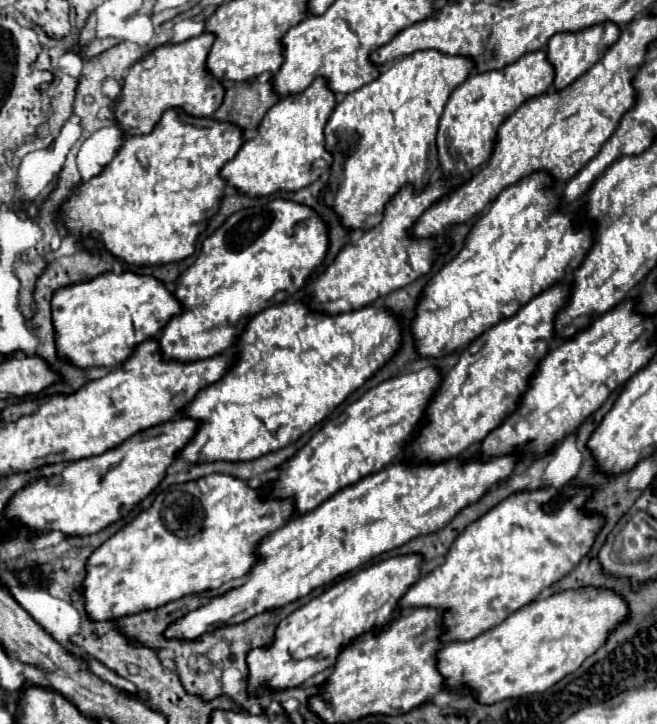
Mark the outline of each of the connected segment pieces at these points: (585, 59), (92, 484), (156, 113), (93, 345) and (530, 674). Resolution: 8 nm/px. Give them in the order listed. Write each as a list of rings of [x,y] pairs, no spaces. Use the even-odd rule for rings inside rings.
[[[605,21],[581,31],[573,31],[573,33],[557,33],[549,39],[547,43],[547,59],[549,63],[555,67],[555,89],[563,89],[569,83],[573,83],[577,77],[581,77],[587,69],[591,69],[597,61],[601,61],[601,57],[607,53],[607,49],[619,39],[621,35],[621,27],[617,23]]]
[[[181,415],[179,419],[133,435],[103,455],[79,459],[59,475],[31,481],[9,501],[5,515],[27,525],[31,531],[63,531],[67,535],[97,533],[127,517],[157,489],[179,451],[183,451],[197,433],[199,425],[197,419]]]
[[[201,33],[199,37],[187,39],[183,43],[165,43],[153,51],[155,65],[145,69],[137,61],[123,83],[121,101],[115,107],[115,119],[125,129],[127,135],[151,133],[155,121],[173,107],[181,107],[193,117],[209,117],[223,103],[223,83],[217,81],[207,69],[207,55],[215,41],[213,33]]]
[[[105,271],[89,281],[57,289],[51,305],[59,355],[81,369],[115,367],[115,363],[127,361],[135,345],[157,337],[163,325],[179,313],[179,301],[159,279],[133,271],[121,275]]]
[[[585,585],[579,589],[567,589],[539,599],[531,605],[509,615],[501,625],[481,633],[469,641],[451,641],[437,653],[437,669],[445,677],[449,689],[471,687],[481,703],[497,703],[509,697],[523,697],[531,693],[543,693],[551,685],[559,683],[567,673],[579,669],[579,665],[591,657],[599,647],[607,643],[609,633],[613,633],[623,621],[629,619],[629,605],[625,597],[609,587]]]

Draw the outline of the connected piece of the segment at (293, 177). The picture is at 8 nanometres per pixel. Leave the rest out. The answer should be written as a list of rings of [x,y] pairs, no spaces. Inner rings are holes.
[[[317,77],[301,93],[281,97],[263,117],[259,135],[243,143],[239,153],[229,163],[225,163],[221,169],[223,179],[249,197],[271,195],[275,191],[297,191],[311,185],[321,177],[315,161],[325,159],[329,165],[333,163],[331,153],[325,149],[323,129],[335,105],[335,93],[329,89],[325,77]]]

